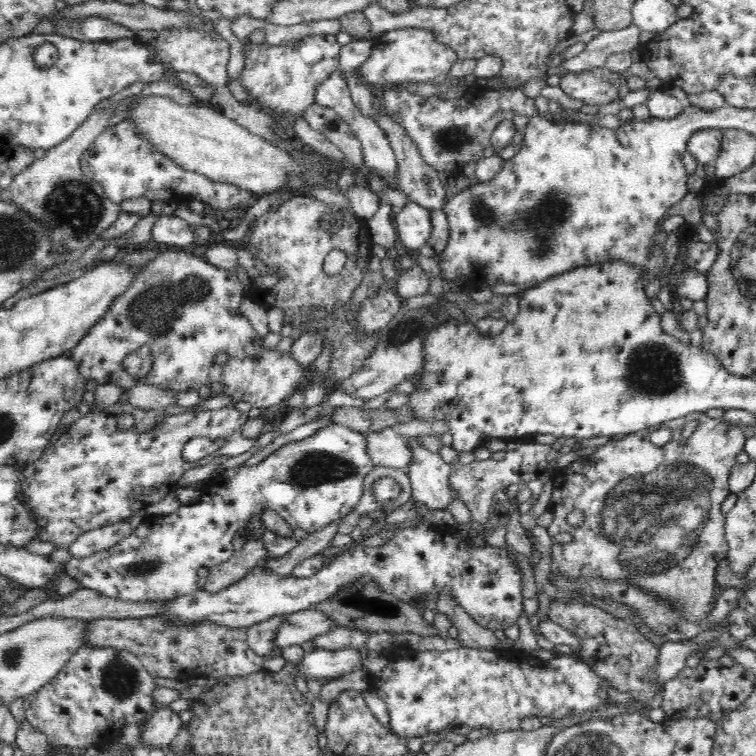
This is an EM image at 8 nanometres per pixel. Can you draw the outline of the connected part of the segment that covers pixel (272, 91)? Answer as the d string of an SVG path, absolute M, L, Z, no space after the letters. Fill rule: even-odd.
M336 34L308 35L290 45L270 45L264 41L248 46L244 52L245 66L240 83L251 100L244 105L258 107L268 114L270 112L264 108L271 108L276 114L293 114L300 118L303 110L316 102L314 88L338 69L340 49Z

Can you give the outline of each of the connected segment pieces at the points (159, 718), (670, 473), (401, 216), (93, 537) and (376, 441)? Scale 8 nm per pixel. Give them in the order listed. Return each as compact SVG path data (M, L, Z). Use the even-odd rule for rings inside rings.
M165 706L143 723L141 741L146 748L165 750L172 744L182 725L180 716Z
M692 412L678 419L664 422L663 426L670 428L672 440L666 442L662 448L658 448L652 444L650 436L652 436L654 429L648 428L628 434L625 438L622 438L622 440L616 442L610 440L604 446L598 447L596 452L591 456L578 458L566 468L557 468L552 474L554 485L551 503L548 507L548 510L554 515L554 518L553 522L547 526L547 530L552 538L556 538L556 536L562 534L562 532L572 534L572 540L570 542L564 544L554 542L551 546L554 565L559 566L559 570L561 570L563 574L575 576L575 578L576 576L580 576L580 574L585 574L585 576L602 576L609 581L632 581L632 583L636 583L636 585L642 585L642 587L650 589L654 595L660 595L660 597L664 597L664 599L670 599L672 603L680 603L682 609L684 609L684 618L682 618L682 620L686 620L686 622L696 622L703 619L713 608L713 591L717 584L715 581L717 568L720 562L727 559L729 546L725 537L726 515L722 512L722 503L731 494L729 490L729 478L732 468L737 464L737 455L745 450L747 438L738 425L729 424L723 422L723 420L712 419L708 417L705 412ZM692 420L696 420L696 428L694 428L692 436L690 436L690 438L682 438L684 426L686 426L688 422L692 422ZM575 509L582 511L585 516L582 524L578 526L570 525L570 523L566 522L568 514Z
M412 200L396 214L394 220L398 236L406 250L418 250L432 237L433 223L430 210Z
M143 511L132 516L132 518L128 518L128 520L87 530L70 543L67 548L68 552L74 558L87 558L95 552L106 550L128 536L146 517L146 512Z
M393 427L360 434L366 441L366 455L374 465L405 469L412 462L406 438L398 434Z

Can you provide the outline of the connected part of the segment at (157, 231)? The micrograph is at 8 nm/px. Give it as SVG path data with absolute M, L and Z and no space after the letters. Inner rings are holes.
M162 215L152 228L153 245L190 246L196 240L194 226L184 218L174 215Z

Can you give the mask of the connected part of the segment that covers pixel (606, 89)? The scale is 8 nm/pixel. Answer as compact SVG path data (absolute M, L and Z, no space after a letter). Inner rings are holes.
M602 66L584 72L566 72L560 86L567 96L574 98L574 101L588 106L606 106L618 102L620 78L622 78L620 73Z

